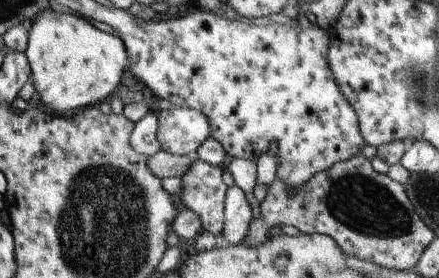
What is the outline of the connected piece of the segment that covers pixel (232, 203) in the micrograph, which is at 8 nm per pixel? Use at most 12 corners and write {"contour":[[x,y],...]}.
{"contour":[[227,189],[226,223],[220,244],[235,246],[250,231],[246,193]]}

